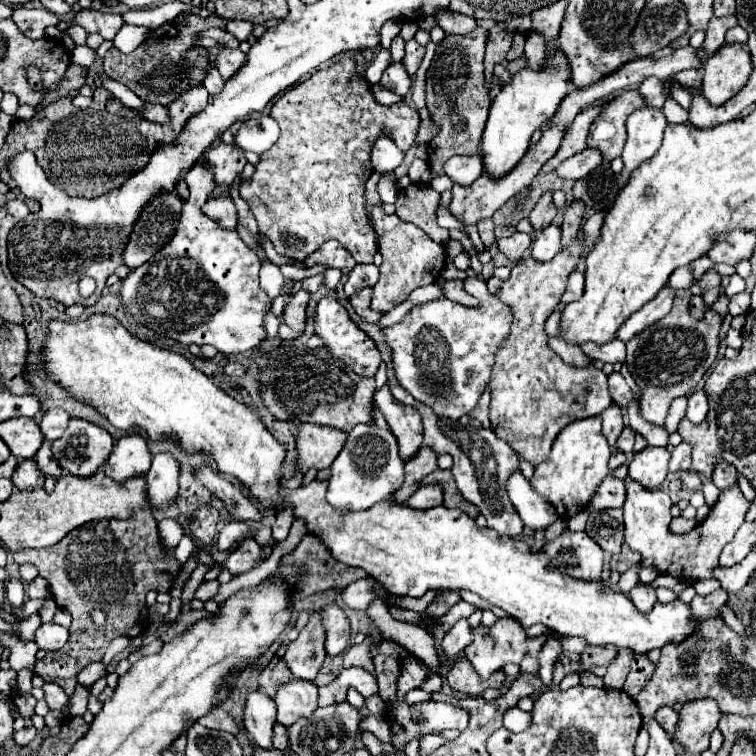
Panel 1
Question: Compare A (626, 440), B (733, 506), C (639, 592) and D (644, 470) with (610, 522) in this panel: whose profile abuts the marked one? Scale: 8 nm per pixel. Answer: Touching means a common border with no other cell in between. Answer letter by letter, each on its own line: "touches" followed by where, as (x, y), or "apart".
A: apart
B: touches (623, 525)
C: apart
D: apart

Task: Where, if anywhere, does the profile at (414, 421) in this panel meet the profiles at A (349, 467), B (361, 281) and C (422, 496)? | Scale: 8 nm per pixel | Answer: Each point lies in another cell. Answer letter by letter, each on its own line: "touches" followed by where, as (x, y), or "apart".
A: touches (397, 444)
B: apart
C: apart

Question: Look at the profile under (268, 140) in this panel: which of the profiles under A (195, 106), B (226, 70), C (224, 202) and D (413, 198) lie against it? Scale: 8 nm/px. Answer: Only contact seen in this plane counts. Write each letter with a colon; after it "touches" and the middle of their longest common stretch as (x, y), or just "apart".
A: apart
B: apart
C: apart
D: apart

